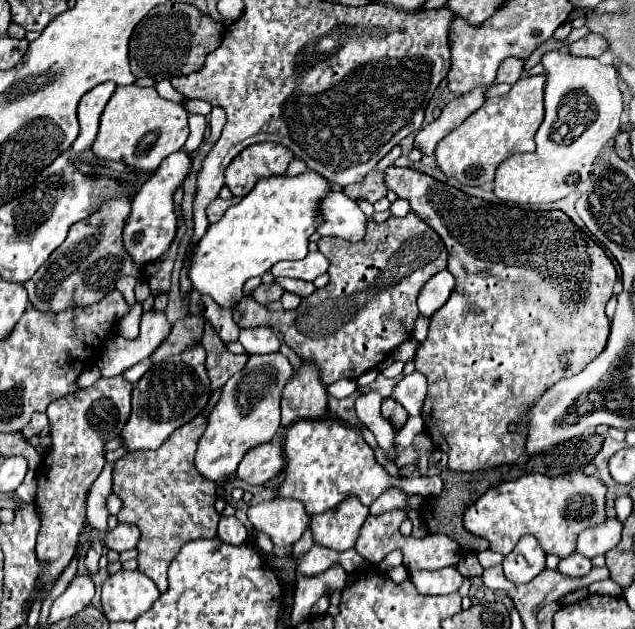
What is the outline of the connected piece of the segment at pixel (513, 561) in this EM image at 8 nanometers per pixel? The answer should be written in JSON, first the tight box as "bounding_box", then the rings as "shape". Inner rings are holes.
{"bounding_box":[503,536,545,584],"shape":[[[521,536],[519,544],[503,558],[507,580],[515,584],[531,582],[545,568],[545,552],[535,536]]]}

